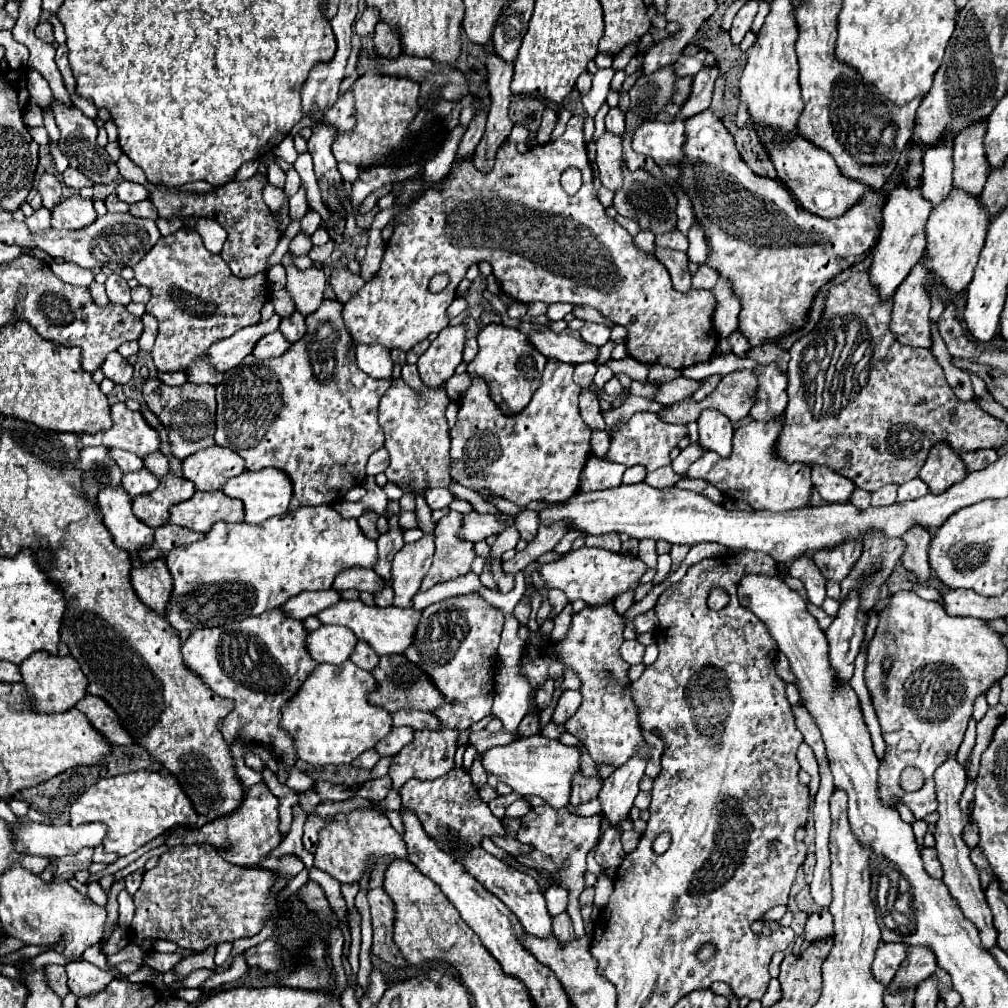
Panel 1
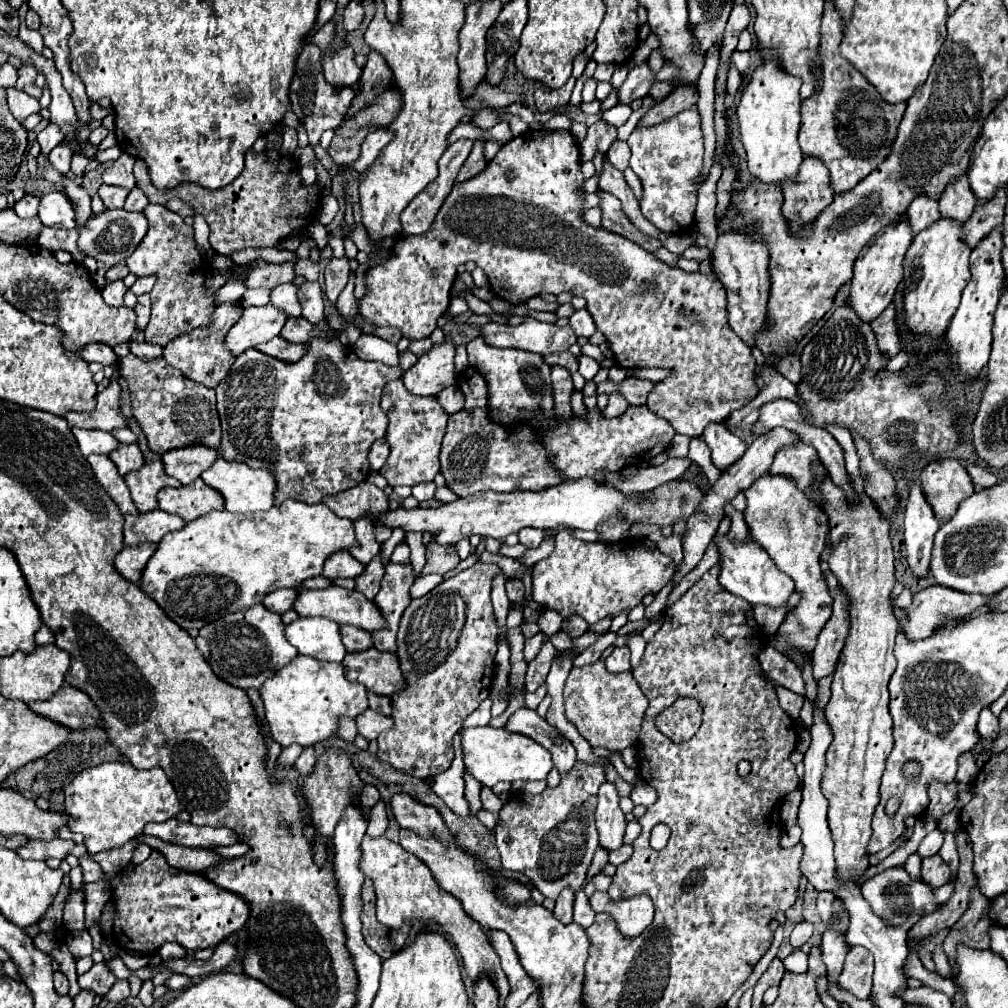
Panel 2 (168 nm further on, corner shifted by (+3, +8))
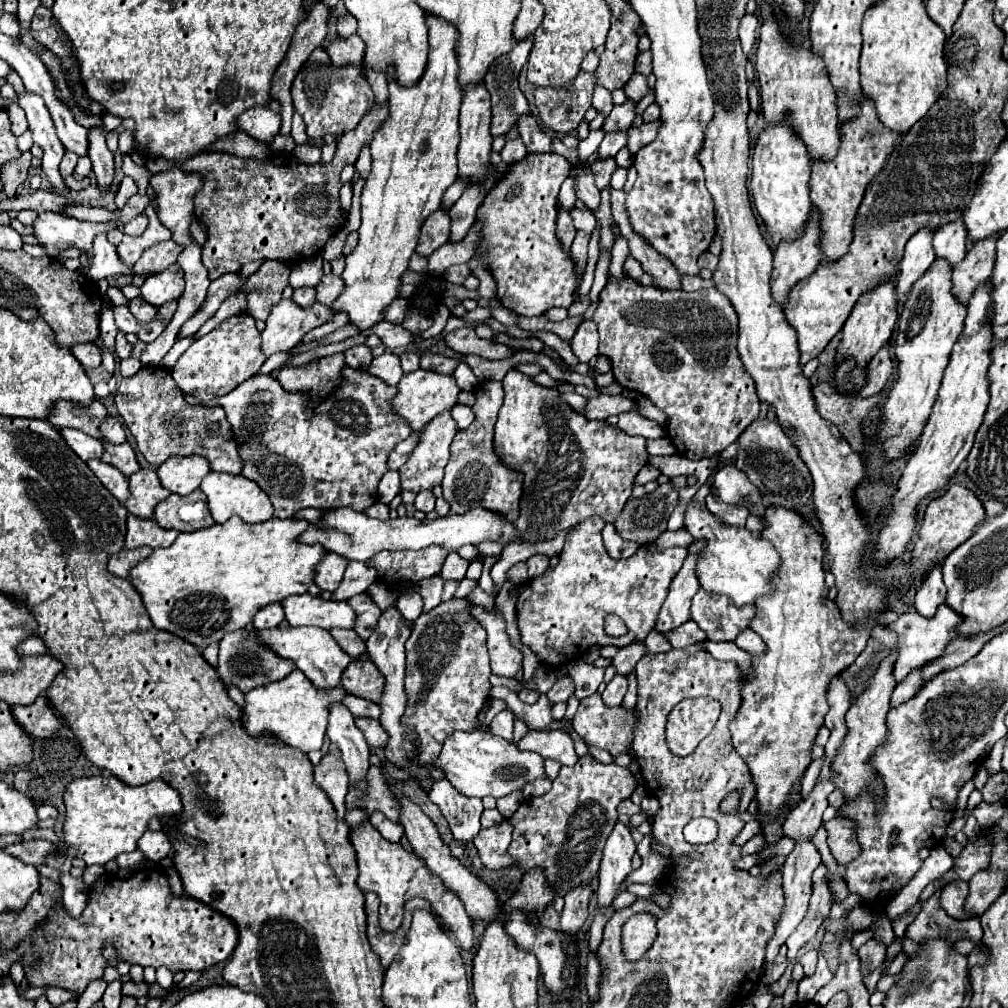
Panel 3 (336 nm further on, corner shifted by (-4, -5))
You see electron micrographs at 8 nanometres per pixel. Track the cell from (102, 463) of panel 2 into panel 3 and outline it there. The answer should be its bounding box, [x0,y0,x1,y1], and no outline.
[87,460,129,502]

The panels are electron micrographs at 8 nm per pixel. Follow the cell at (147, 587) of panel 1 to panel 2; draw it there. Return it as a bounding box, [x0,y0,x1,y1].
[114,543,156,583]

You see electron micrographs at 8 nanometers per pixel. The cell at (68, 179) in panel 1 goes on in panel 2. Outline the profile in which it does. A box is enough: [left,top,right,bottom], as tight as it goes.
[50,145,74,173]

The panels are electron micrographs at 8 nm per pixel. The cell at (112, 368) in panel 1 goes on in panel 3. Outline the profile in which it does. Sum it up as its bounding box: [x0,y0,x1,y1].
[71,344,101,368]

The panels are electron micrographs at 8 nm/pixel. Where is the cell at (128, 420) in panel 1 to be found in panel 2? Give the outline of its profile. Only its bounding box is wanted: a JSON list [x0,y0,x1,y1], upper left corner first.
[64,381,126,431]

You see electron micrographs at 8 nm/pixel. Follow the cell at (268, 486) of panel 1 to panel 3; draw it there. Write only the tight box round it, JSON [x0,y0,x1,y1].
[201,472,273,524]

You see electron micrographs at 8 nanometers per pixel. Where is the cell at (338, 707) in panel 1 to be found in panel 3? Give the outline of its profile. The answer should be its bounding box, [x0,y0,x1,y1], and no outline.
[243,670,345,752]

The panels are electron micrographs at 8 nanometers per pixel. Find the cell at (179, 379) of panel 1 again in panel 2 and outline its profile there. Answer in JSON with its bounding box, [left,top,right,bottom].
[128,341,162,359]

